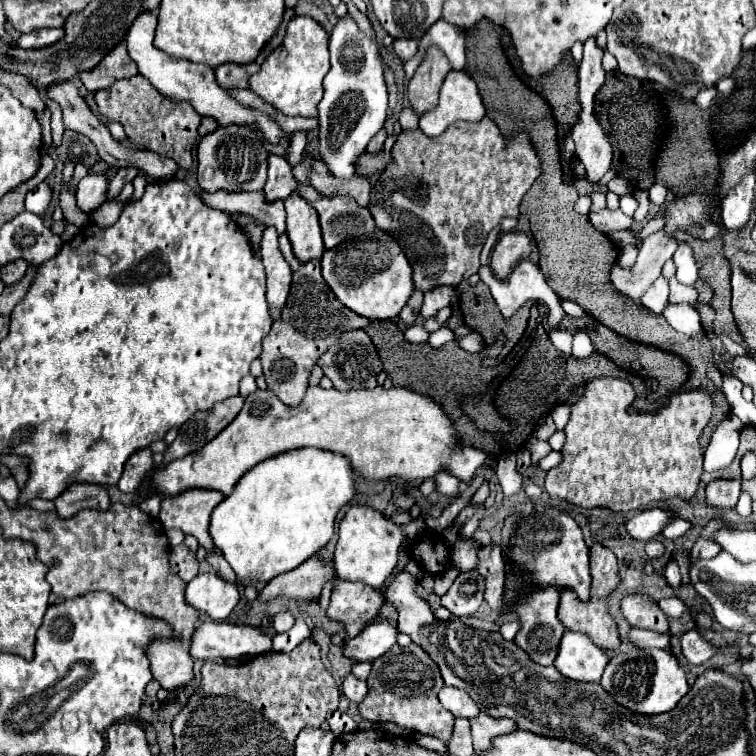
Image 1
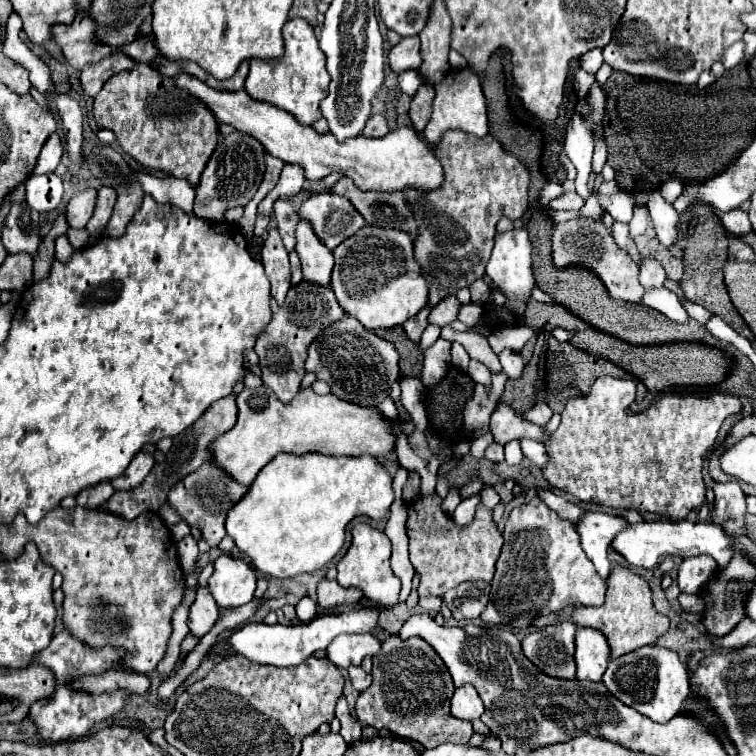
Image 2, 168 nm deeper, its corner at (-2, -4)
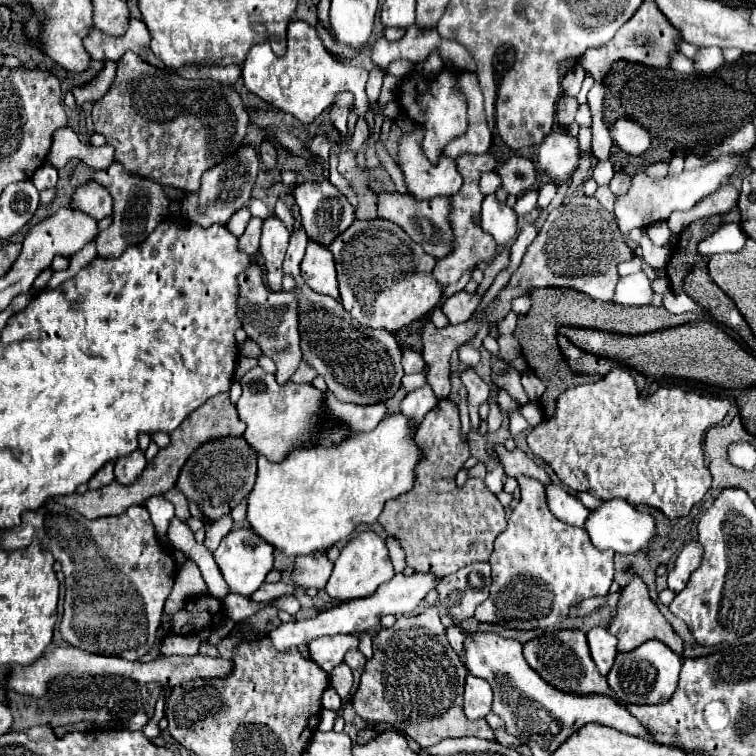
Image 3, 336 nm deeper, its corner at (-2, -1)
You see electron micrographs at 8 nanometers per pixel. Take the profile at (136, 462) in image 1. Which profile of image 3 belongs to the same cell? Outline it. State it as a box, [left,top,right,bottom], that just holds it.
[114,450,148,484]

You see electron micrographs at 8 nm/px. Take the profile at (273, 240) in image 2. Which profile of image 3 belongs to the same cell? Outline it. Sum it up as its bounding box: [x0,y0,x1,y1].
[260,216,290,292]

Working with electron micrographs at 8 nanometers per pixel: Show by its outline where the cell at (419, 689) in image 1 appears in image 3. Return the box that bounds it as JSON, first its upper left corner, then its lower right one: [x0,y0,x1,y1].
[354,608,494,748]

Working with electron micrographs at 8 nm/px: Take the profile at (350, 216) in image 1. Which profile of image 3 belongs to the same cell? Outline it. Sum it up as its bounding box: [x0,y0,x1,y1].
[292,180,356,246]

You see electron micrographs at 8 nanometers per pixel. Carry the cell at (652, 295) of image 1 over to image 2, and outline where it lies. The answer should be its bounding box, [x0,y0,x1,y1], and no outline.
[638,259,666,287]

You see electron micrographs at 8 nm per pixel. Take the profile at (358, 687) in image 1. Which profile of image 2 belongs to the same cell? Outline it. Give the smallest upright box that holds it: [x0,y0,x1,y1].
[348,667,372,691]

